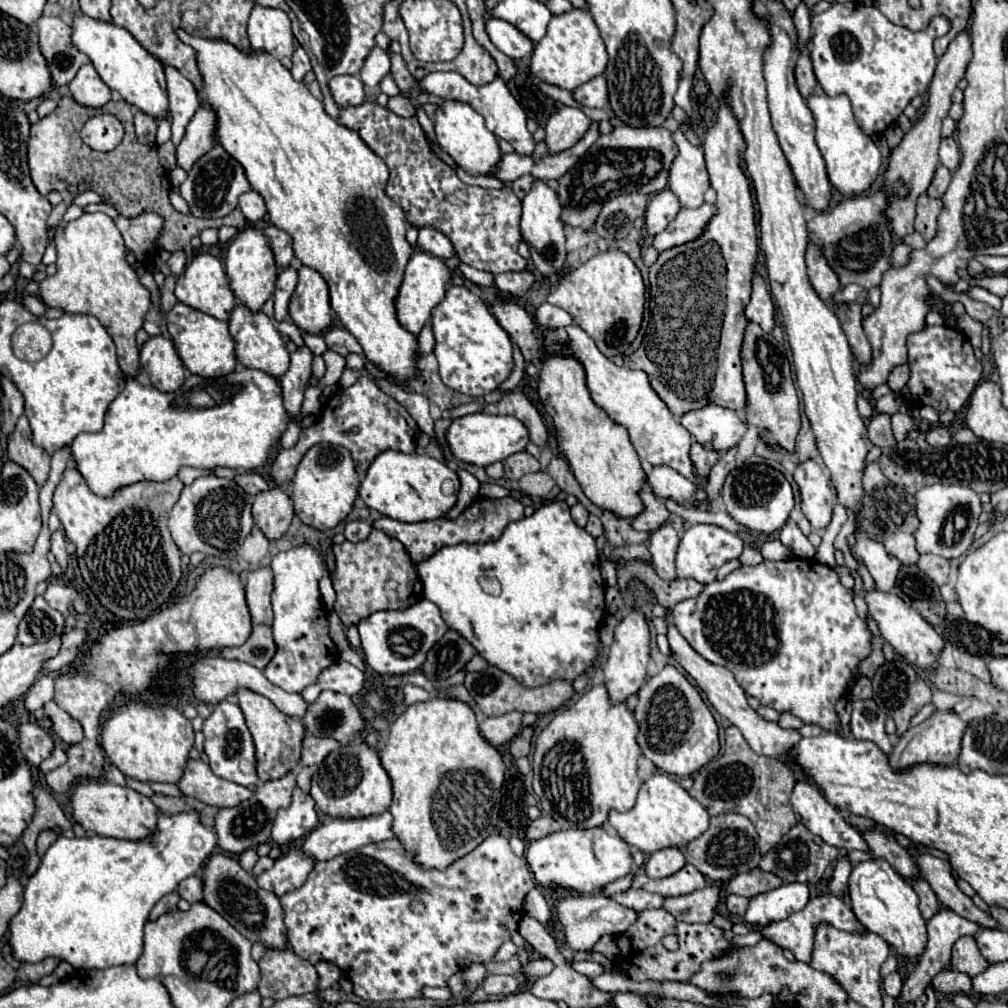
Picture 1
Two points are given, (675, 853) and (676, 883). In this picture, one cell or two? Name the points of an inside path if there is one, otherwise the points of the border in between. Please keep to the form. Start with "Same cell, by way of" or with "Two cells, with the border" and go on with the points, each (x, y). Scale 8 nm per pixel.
Two cells, with the border (641, 871), (649, 878), (661, 879), (675, 874), (686, 863)

